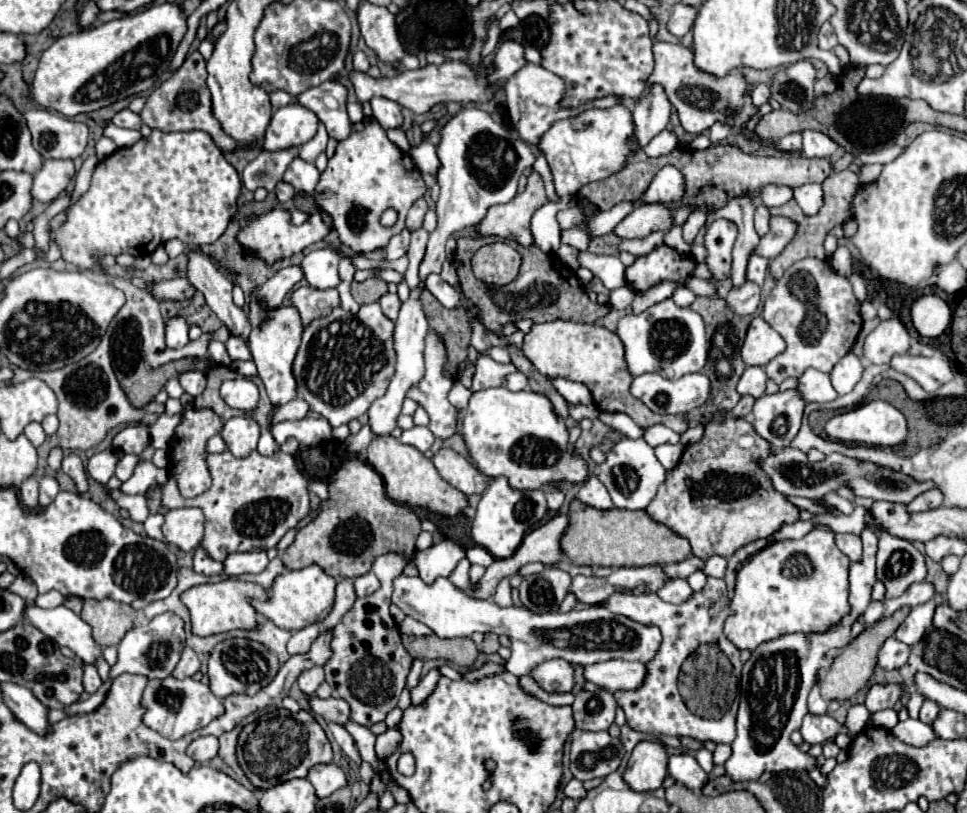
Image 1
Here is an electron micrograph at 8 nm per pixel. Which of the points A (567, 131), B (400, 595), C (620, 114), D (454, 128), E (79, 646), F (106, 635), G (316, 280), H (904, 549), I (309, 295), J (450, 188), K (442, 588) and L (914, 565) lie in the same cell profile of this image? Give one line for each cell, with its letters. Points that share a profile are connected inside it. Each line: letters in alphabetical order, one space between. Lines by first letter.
A C
B K
D J
E
F
G
H L
I

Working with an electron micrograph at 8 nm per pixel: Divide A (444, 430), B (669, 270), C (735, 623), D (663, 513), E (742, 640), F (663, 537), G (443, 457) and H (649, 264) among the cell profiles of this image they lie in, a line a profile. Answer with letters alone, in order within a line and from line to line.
A
B H
C E
D
F
G

